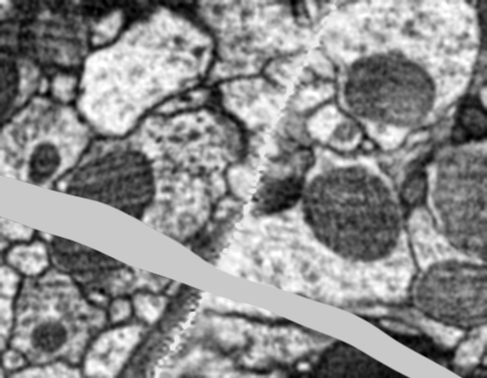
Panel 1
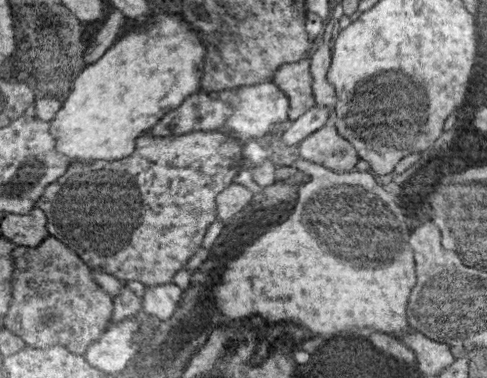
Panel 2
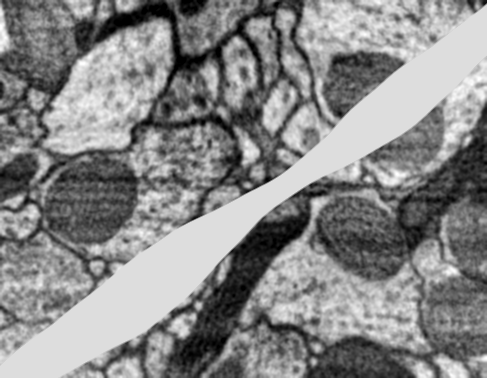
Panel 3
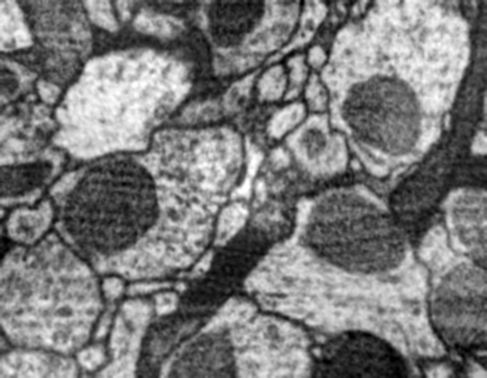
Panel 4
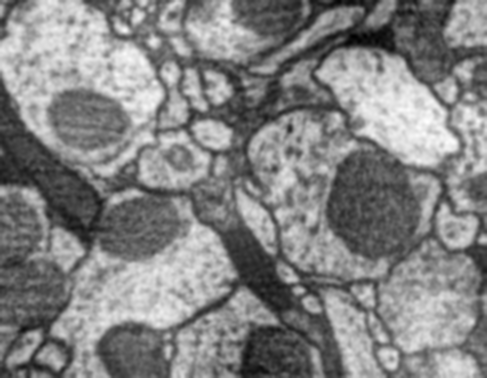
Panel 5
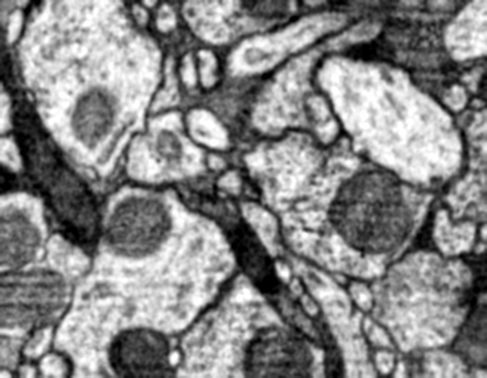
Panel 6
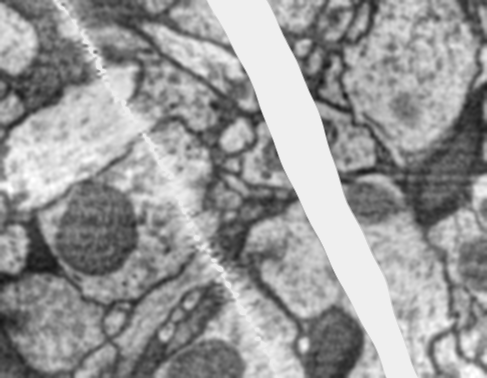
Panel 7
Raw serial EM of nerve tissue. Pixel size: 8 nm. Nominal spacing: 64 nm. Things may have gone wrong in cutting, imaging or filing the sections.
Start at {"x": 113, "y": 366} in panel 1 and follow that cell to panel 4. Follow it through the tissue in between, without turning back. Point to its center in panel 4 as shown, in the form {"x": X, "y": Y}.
{"x": 94, "y": 356}

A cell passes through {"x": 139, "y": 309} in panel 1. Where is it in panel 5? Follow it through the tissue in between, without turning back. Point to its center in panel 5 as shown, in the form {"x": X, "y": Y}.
{"x": 311, "y": 305}

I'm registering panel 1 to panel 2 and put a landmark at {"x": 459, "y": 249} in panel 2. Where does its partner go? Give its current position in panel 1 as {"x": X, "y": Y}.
{"x": 453, "y": 236}

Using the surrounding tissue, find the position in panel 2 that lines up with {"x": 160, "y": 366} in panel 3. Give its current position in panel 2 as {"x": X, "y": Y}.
{"x": 147, "y": 345}

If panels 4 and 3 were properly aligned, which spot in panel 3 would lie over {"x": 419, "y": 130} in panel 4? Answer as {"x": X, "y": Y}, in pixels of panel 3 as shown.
{"x": 438, "y": 144}

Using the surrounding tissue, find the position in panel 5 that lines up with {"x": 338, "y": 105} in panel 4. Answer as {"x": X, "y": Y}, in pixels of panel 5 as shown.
{"x": 144, "y": 121}

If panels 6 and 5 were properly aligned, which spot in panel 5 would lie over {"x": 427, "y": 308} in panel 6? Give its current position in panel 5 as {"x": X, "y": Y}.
{"x": 434, "y": 307}

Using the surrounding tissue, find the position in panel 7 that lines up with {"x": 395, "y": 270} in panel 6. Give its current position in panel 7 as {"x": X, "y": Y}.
{"x": 72, "y": 293}

